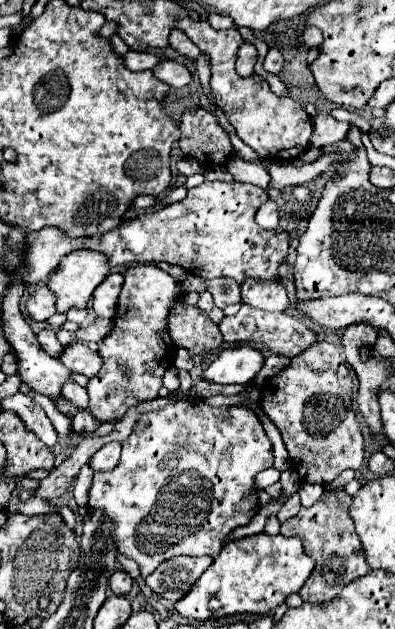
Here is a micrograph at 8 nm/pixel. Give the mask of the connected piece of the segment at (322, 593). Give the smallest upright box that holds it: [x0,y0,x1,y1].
[281,488,371,604]

